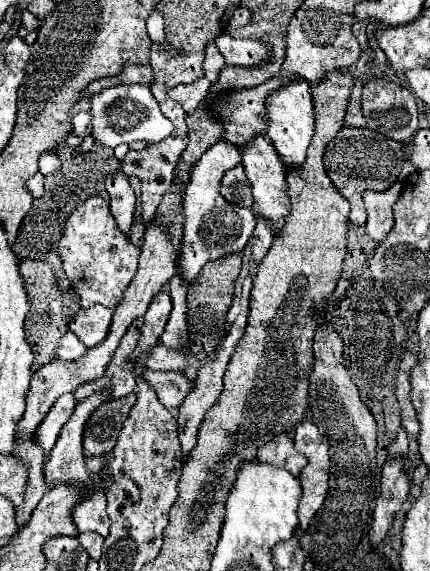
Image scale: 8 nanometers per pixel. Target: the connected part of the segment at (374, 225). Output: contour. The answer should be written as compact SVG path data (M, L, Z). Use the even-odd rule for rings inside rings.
M396 181L390 189L386 191L364 191L362 199L368 211L368 221L366 221L366 233L374 239L374 241L382 241L392 225L394 225L394 217L392 217L392 205L398 201L402 191L402 183Z

